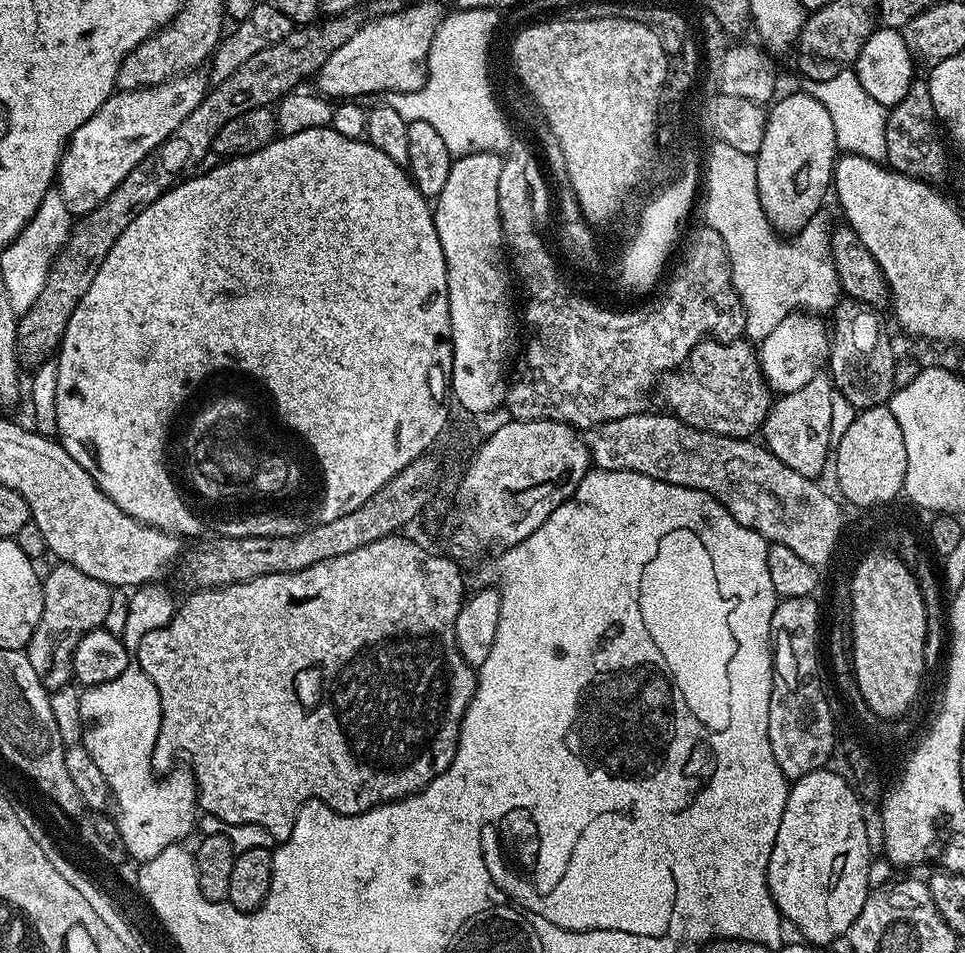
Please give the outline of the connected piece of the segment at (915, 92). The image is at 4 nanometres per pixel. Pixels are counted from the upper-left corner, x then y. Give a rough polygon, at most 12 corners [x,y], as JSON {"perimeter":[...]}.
{"perimeter":[[924,78],[888,113],[886,164],[936,182],[948,164]]}

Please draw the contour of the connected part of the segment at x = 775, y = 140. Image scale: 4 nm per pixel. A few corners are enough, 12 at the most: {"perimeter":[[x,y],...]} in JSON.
{"perimeter":[[804,92],[766,112],[754,157],[762,210],[781,234],[821,211],[834,164],[812,153]]}

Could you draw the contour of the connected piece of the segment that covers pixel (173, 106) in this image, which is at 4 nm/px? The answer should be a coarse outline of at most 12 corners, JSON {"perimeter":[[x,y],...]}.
{"perimeter":[[193,70],[115,91],[55,183],[90,214],[204,100]]}

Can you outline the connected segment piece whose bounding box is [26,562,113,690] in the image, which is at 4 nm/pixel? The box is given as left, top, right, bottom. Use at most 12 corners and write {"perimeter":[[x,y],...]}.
{"perimeter":[[63,562],[43,577],[42,618],[26,649],[49,690],[103,625],[113,589]]}

